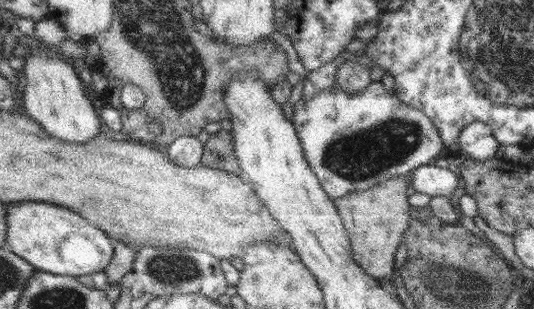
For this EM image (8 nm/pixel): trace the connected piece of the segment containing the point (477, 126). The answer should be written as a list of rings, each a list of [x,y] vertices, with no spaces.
[[[477,121],[463,127],[454,152],[466,151],[467,157],[485,163],[494,160],[499,148],[502,147],[493,137],[491,129],[485,123]]]

